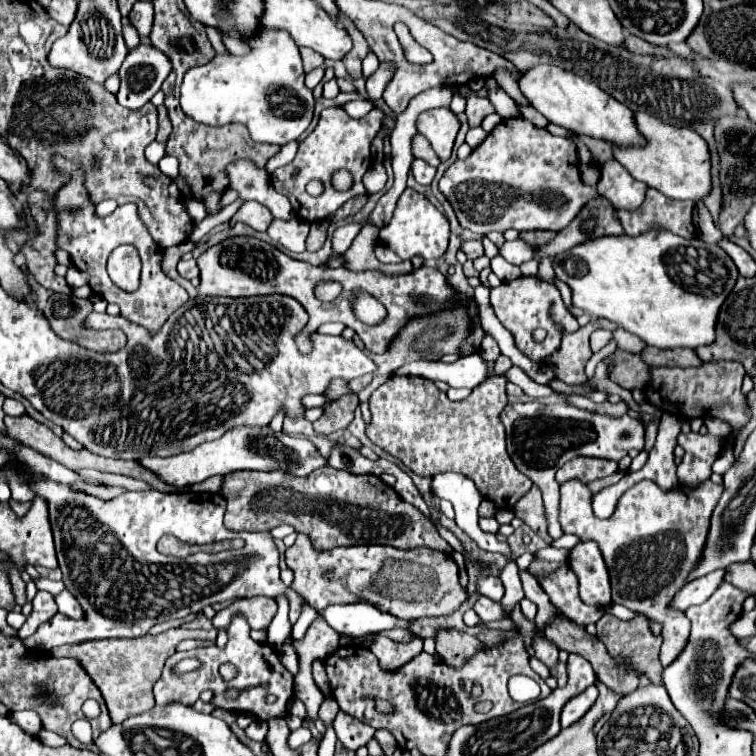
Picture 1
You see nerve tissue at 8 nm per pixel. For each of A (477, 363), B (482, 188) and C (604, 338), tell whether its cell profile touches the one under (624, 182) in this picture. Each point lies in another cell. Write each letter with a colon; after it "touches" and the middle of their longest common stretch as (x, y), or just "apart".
A: apart
B: touches (598, 191)
C: apart

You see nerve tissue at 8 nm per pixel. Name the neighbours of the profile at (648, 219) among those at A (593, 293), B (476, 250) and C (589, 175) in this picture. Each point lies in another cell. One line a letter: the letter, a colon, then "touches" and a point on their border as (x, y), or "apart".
A: touches (662, 230)
B: apart
C: apart

